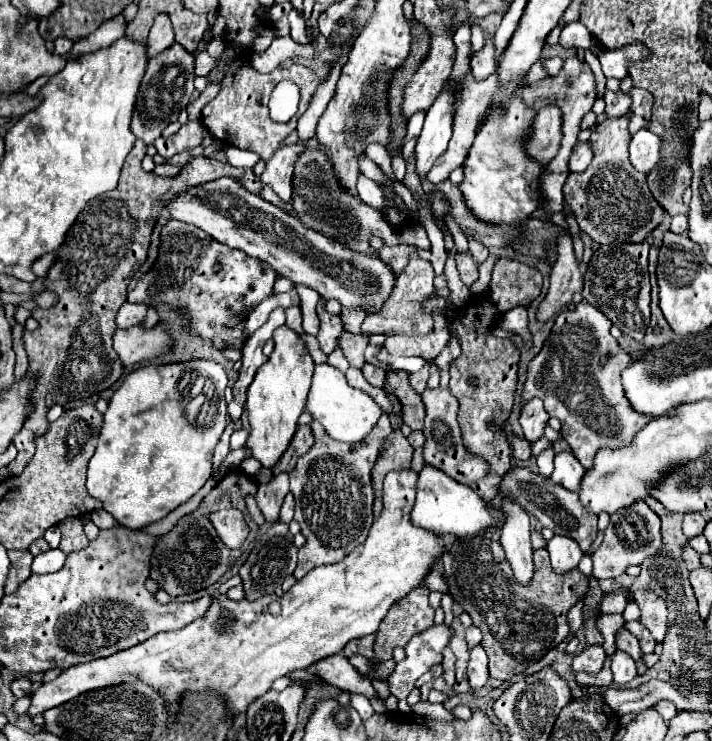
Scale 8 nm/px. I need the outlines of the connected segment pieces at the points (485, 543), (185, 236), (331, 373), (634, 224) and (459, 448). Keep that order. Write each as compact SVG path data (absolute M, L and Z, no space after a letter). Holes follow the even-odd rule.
M472 536L472 538L458 538L450 542L442 554L444 560L444 578L448 584L448 590L452 598L462 606L472 616L472 622L482 630L482 646L490 658L490 676L498 678L502 682L510 680L514 674L524 672L528 666L538 662L548 650L558 646L564 638L570 634L570 624L568 624L568 612L570 608L588 596L590 592L590 578L584 576L578 568L566 572L566 574L556 574L550 566L548 560L548 550L540 548L533 553L533 562L536 566L536 574L532 584L526 588L518 586L512 578L510 564L504 558L504 550L498 540L482 538L482 536Z
M166 224L160 232L158 258L154 266L138 280L136 288L128 292L128 302L116 314L116 326L122 330L138 326L148 310L142 308L142 304L152 308L156 308L158 304L168 304L180 310L182 316L190 318L186 328L192 336L206 340L210 346L218 350L222 348L238 350L244 346L246 340L244 334L246 318L242 318L232 328L228 328L226 322L242 314L248 314L252 306L266 300L272 294L276 276L278 274L274 272L274 268L270 268L266 262L246 256L240 250L234 250L210 238L194 224ZM216 264L218 272L214 270Z
M316 364L312 388L306 402L306 412L310 412L310 416L316 422L320 422L334 440L354 444L360 442L370 432L370 428L378 422L382 408L366 392L352 388L346 382L346 376L338 368L330 364Z
M630 112L618 118L608 118L590 136L594 142L594 160L582 174L570 174L564 184L564 206L576 214L580 230L594 238L598 244L624 244L642 242L664 216L662 206L648 190L646 176L632 168L628 156L630 144Z
M426 388L422 394L424 406L426 406L426 424L424 424L424 462L446 472L450 478L472 486L474 482L486 478L490 474L490 464L482 458L476 456L472 452L468 452L468 448L462 442L462 434L460 434L460 424L458 424L458 400L452 396L450 390L444 388L436 388L430 390Z

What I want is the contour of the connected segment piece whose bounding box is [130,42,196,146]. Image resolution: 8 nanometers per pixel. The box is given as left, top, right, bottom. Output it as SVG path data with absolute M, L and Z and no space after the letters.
M172 44L168 50L156 54L146 68L146 76L142 78L142 88L138 92L138 104L134 110L134 120L132 120L132 132L136 138L144 140L148 146L152 146L162 130L178 120L180 110L184 110L190 102L190 96L194 92L194 54L188 52L182 44Z

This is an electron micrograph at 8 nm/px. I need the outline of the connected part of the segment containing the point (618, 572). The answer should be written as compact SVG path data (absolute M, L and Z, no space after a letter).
M642 500L626 508L626 512L616 512L610 516L610 524L604 530L604 542L596 548L592 554L594 560L594 570L592 576L602 580L602 578L618 578L622 576L628 566L642 564L648 556L656 554L662 544L662 534L660 534L660 518L656 512L650 510L650 506Z

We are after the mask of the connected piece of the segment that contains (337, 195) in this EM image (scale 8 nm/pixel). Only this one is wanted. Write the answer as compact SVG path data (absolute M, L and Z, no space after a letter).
M306 148L298 156L298 160L294 164L292 214L298 216L304 226L324 234L332 242L338 242L342 246L348 246L354 252L360 252L360 254L366 254L366 256L372 256L372 258L380 256L378 250L370 246L370 238L372 236L382 238L384 246L396 246L398 244L396 232L386 224L386 220L380 214L380 210L370 208L358 196L350 194L340 184L340 180L336 178L330 158L324 152L320 152L320 150Z

